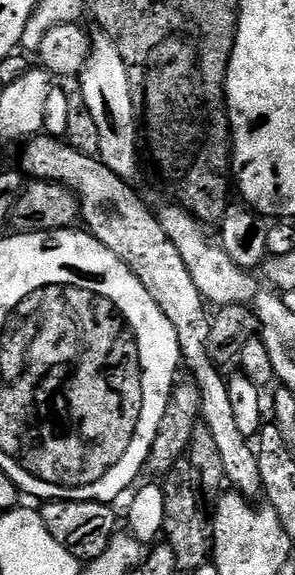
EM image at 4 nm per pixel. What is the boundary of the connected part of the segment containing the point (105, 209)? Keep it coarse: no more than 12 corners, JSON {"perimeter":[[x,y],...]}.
{"perimeter":[[65,139],[25,141],[21,171],[78,193],[81,219],[152,294],[180,342],[226,480],[263,495],[210,356],[211,313],[155,209]]}

